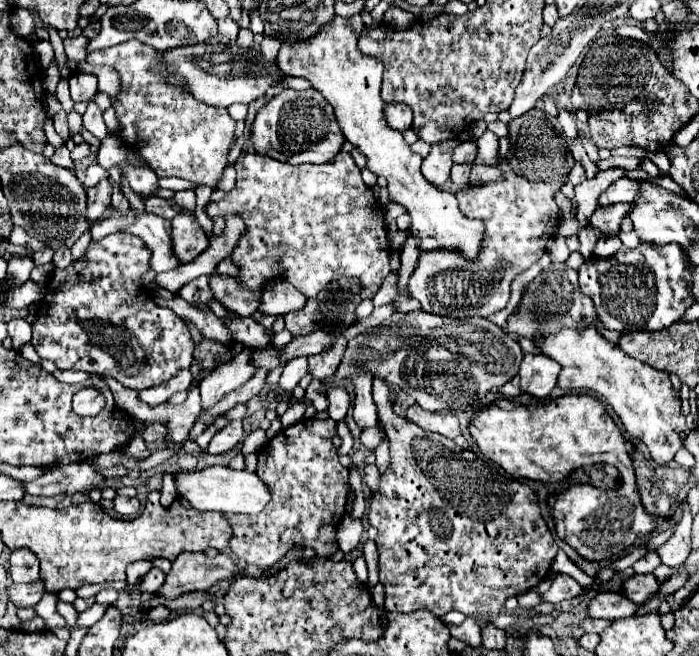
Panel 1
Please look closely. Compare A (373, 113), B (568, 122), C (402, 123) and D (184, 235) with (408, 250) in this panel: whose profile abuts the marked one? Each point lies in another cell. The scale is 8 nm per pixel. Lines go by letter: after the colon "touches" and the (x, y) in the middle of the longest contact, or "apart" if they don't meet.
A: touches (417, 242)
B: apart
C: apart
D: apart

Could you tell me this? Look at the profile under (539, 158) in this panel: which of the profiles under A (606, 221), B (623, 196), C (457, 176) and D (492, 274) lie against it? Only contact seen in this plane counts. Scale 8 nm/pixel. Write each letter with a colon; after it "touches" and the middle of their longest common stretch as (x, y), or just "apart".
A: apart
B: apart
C: apart
D: touches (528, 178)

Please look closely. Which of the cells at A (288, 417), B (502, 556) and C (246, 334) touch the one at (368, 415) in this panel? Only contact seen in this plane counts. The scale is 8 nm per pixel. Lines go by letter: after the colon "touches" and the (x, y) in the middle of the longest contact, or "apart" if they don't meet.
A: apart
B: touches (374, 402)
C: apart

